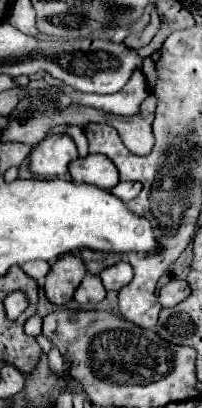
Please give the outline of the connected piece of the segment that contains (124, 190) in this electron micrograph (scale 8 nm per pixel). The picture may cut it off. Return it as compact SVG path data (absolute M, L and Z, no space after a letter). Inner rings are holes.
M119 182L115 188L111 188L111 194L117 196L123 202L133 200L137 194L141 192L141 184L139 182Z

